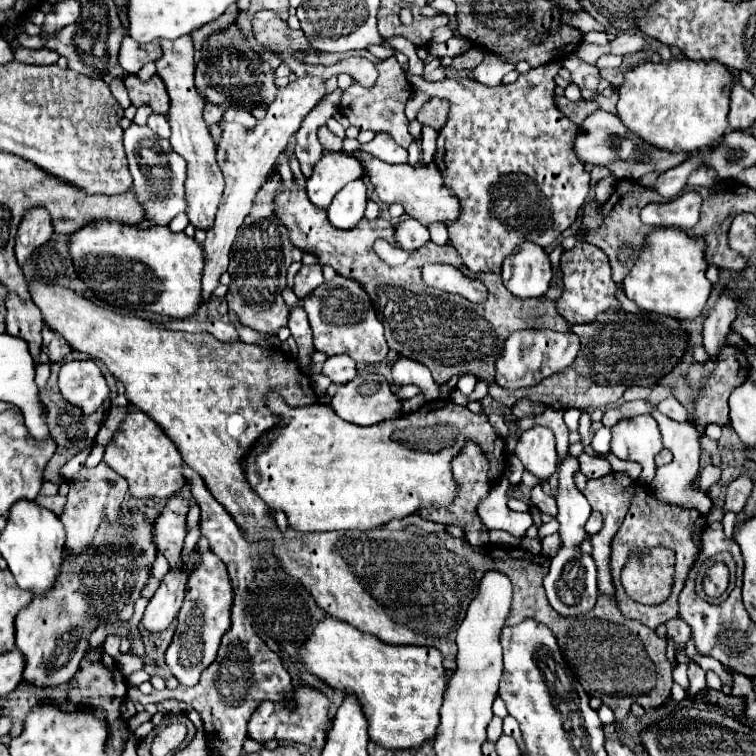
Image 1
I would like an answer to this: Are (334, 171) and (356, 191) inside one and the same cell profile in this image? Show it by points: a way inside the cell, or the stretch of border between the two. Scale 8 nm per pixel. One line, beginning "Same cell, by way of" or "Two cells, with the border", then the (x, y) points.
Two cells, with the border (327, 210), (330, 203), (334, 200), (336, 193), (342, 187), (356, 179), (362, 178)

